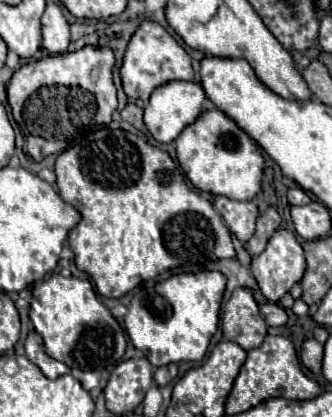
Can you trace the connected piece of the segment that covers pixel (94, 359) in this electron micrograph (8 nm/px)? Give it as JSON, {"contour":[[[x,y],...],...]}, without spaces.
{"contour":[[[51,274],[33,288],[29,318],[43,338],[45,352],[69,368],[77,366],[81,370],[103,370],[119,364],[125,354],[125,332],[107,306],[99,300],[89,280]]]}

